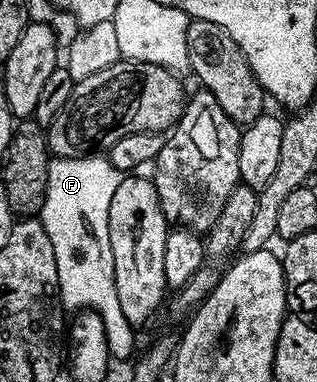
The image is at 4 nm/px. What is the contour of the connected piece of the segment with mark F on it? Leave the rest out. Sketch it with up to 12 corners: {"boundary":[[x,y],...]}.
{"boundary":[[103,155],[55,157],[41,220],[64,310],[98,313],[127,357]]}

